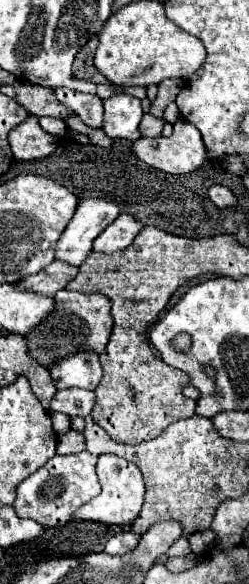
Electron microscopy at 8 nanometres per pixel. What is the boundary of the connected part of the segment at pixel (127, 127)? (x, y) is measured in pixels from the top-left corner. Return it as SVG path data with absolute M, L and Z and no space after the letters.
M113 95L103 99L103 131L113 139L139 139L139 123L143 117L141 101L131 95Z

